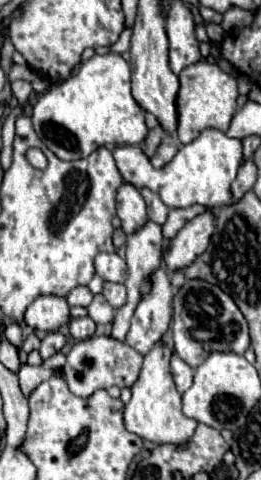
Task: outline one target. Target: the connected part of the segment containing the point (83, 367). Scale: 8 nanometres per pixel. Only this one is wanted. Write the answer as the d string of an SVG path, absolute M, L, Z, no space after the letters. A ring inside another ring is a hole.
M91 336L87 340L77 342L71 352L67 354L67 362L63 366L63 376L69 384L69 390L75 396L81 398L89 398L91 394L95 394L99 388L131 388L135 384L135 380L139 378L143 366L143 354L135 352L135 348L131 348L125 342L119 342L111 336Z

